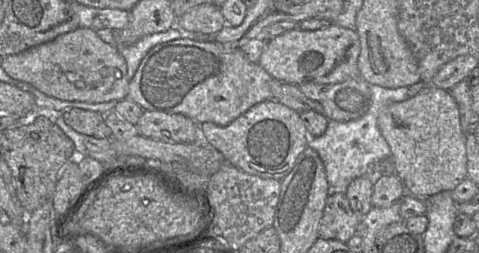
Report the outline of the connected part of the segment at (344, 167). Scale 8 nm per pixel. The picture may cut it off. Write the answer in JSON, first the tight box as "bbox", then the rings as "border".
{"bbox":[308,84,408,193],"border":[[[370,84],[372,103],[364,116],[346,122],[329,120],[325,133],[319,137],[310,136],[308,146],[321,158],[326,171],[330,193],[345,193],[348,185],[356,178],[373,173],[383,159],[391,159],[391,150],[377,125],[380,111],[393,103],[408,99],[408,87],[384,88]]]}

